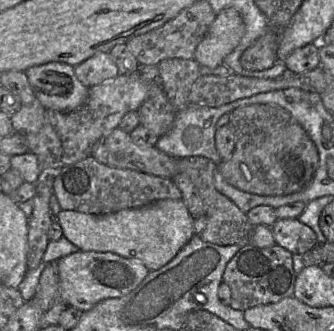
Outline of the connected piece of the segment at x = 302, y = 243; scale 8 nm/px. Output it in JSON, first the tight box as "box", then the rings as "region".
{"box":[270,218,318,255],"region":[[[297,218],[278,219],[270,228],[275,244],[292,254],[304,255],[318,244],[315,232]]]}

